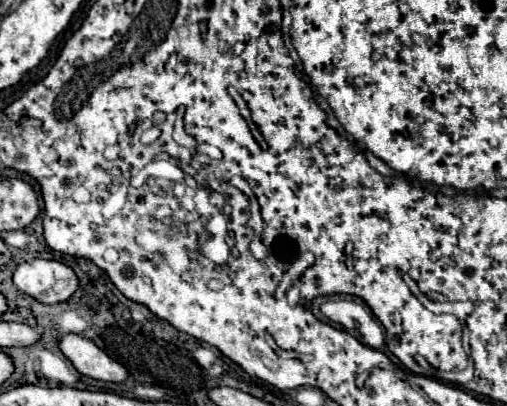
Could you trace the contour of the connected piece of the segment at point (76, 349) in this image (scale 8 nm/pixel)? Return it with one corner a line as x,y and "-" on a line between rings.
81,334
63,336
59,348
73,362
73,366
89,378
103,382
125,382
129,378
129,372
123,364
107,356
101,348
97,348

